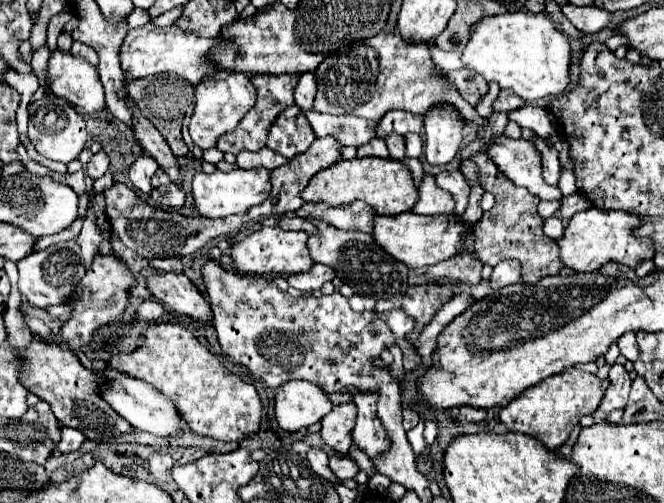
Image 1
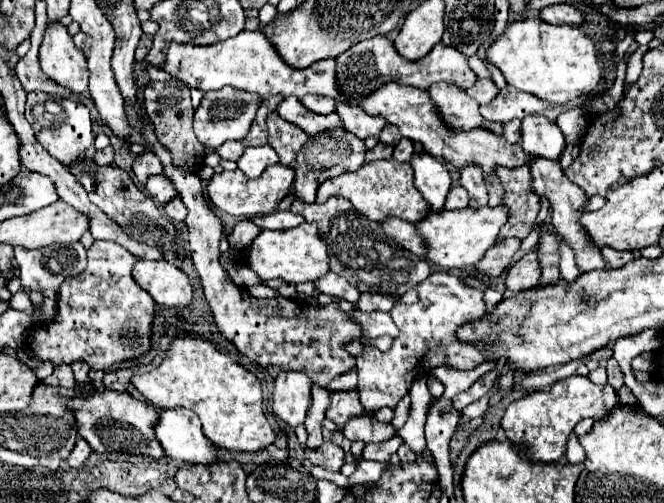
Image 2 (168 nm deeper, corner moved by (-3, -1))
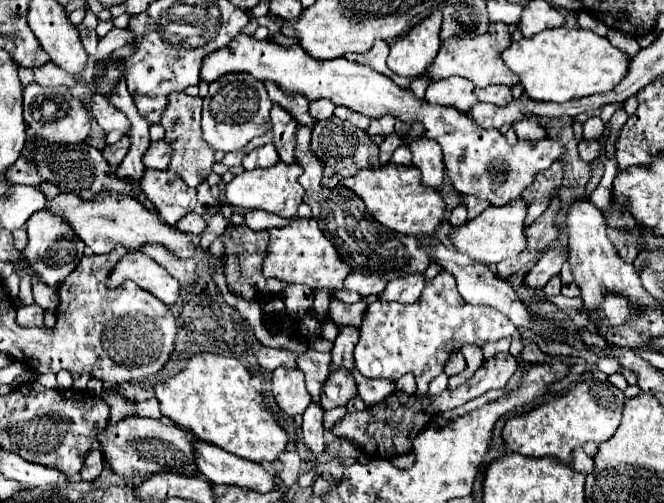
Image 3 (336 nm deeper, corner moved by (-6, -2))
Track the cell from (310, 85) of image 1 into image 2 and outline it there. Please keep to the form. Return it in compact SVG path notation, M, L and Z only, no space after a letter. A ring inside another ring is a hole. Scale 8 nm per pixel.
M304 96L302 98L302 104L310 110L310 112L316 112L316 114L332 114L334 108L336 108L336 102L332 98L324 98L324 96Z

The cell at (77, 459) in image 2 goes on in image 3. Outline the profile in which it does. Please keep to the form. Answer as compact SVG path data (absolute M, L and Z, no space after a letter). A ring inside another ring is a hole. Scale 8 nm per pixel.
M91 449L83 461L83 469L81 469L81 479L83 481L93 481L105 467L105 459L103 453L99 449Z

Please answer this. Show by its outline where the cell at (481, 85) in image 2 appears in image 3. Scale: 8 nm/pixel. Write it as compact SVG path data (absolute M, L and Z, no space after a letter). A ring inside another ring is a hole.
M491 85L483 89L475 89L475 95L479 101L493 103L493 105L507 105L513 99L511 89L507 85Z

